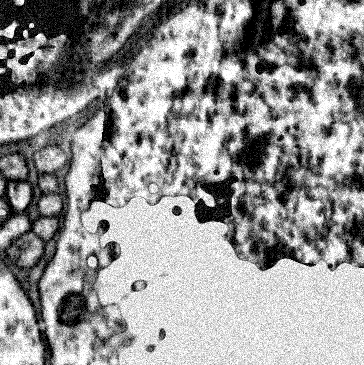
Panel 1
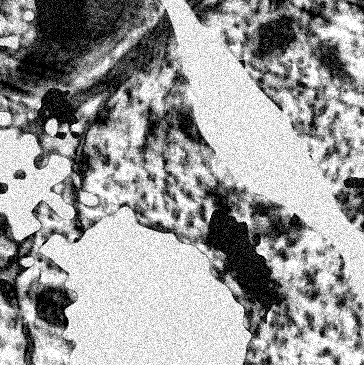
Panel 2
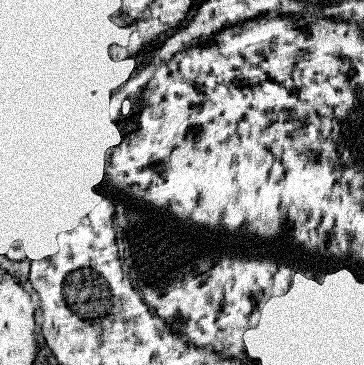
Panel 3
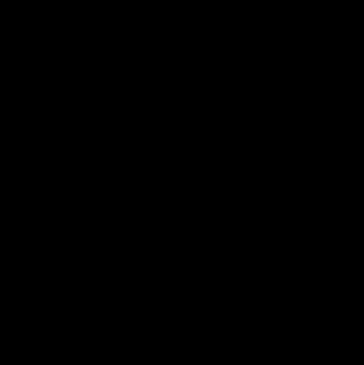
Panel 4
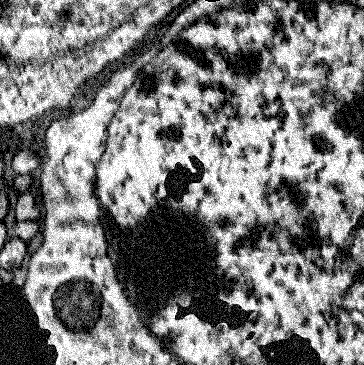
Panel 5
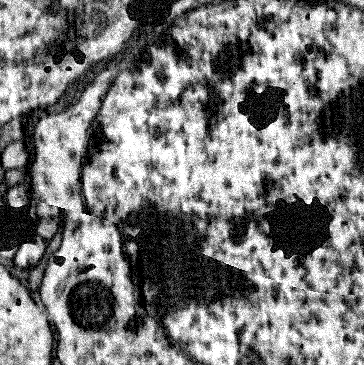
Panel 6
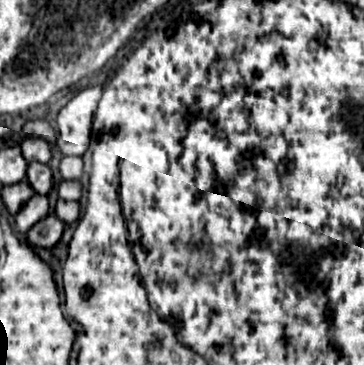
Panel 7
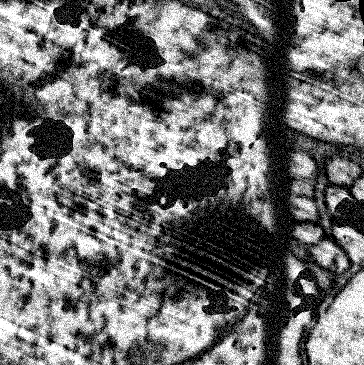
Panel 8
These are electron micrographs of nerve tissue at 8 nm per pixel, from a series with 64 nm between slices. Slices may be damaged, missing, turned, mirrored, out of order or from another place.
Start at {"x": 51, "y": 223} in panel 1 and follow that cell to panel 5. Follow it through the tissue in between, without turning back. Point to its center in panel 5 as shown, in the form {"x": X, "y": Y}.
{"x": 25, "y": 230}

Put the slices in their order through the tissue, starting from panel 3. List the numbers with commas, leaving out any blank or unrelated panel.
3, 5, 6, 8, 2, 1, 7

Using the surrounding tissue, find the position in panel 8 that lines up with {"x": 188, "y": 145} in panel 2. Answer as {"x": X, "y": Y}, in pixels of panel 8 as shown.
{"x": 165, "y": 112}

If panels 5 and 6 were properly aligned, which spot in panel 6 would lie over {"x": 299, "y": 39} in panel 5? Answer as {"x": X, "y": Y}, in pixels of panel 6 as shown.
{"x": 283, "y": 36}

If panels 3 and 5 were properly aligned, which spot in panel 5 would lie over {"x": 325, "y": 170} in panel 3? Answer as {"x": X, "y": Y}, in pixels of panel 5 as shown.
{"x": 331, "y": 155}

